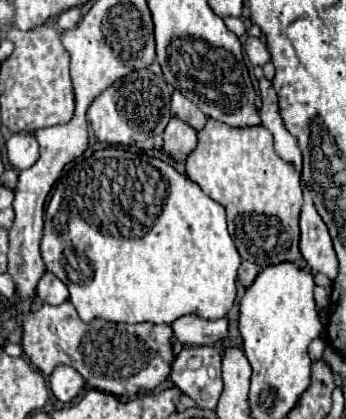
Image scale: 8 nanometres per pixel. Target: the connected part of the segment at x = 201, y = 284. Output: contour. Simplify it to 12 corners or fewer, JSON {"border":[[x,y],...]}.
{"border":[[95,150],[41,256],[83,322],[223,318],[226,211],[167,162]]}

